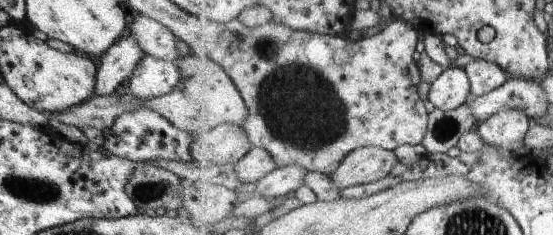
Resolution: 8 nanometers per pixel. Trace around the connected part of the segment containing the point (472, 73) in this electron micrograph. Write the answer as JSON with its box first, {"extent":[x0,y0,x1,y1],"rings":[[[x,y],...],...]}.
{"extent":[465,59,510,98],"rings":[[[474,59],[465,69],[471,80],[473,98],[492,92],[510,78],[499,64],[491,60]]]}

